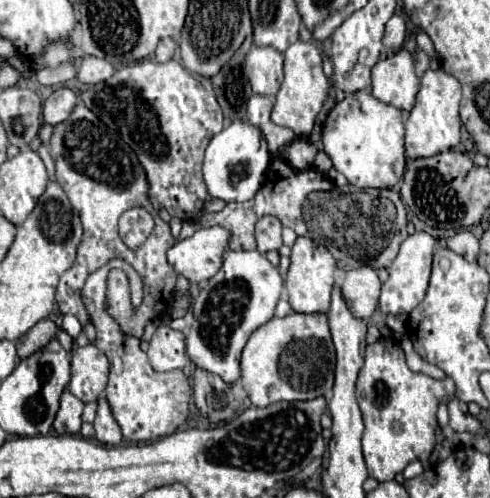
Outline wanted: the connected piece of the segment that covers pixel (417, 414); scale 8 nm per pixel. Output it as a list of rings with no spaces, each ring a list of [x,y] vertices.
[[[383,337],[373,345],[367,345],[365,365],[357,379],[357,401],[365,419],[363,455],[369,469],[369,477],[377,481],[389,481],[405,469],[413,459],[429,459],[435,447],[437,405],[441,399],[447,403],[455,397],[455,385],[447,377],[437,381],[423,373],[413,373],[407,363],[399,341]]]

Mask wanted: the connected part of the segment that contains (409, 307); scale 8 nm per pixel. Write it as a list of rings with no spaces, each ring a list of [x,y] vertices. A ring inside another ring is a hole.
[[[423,231],[415,233],[415,235],[409,235],[403,241],[403,245],[399,249],[399,255],[387,267],[389,279],[381,287],[379,309],[385,315],[409,315],[423,301],[423,295],[427,293],[427,287],[429,287],[433,249],[435,249],[435,239],[429,233],[423,233]]]

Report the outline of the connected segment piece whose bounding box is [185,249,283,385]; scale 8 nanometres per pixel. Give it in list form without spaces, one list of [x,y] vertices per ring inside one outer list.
[[[227,249],[223,253],[221,269],[217,271],[217,275],[213,275],[207,281],[207,285],[201,289],[201,293],[193,301],[195,321],[193,321],[193,325],[187,333],[187,339],[185,339],[187,353],[189,353],[191,361],[205,371],[221,375],[221,379],[227,385],[233,385],[241,377],[241,361],[239,361],[241,351],[243,351],[249,335],[259,325],[265,325],[275,315],[275,305],[279,301],[281,287],[283,287],[283,277],[279,275],[277,267],[273,267],[259,251],[231,251],[231,249]]]

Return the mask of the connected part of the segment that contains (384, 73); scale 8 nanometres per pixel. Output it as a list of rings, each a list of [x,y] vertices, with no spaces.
[[[405,49],[373,67],[373,97],[381,103],[411,111],[417,91],[419,79],[413,69],[413,59]]]

